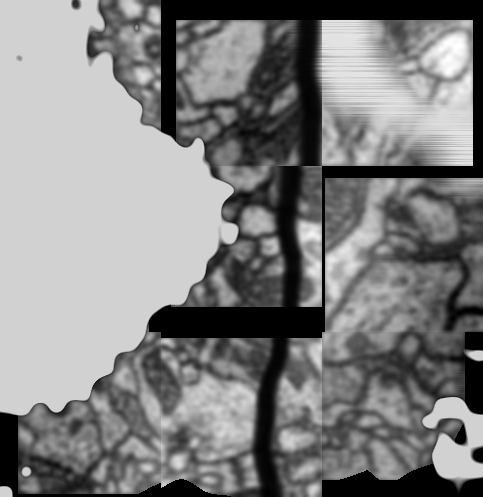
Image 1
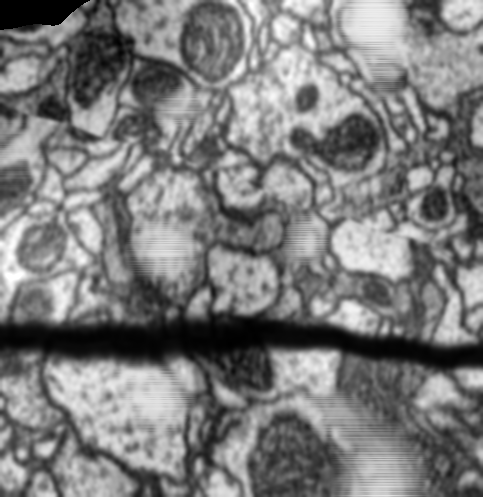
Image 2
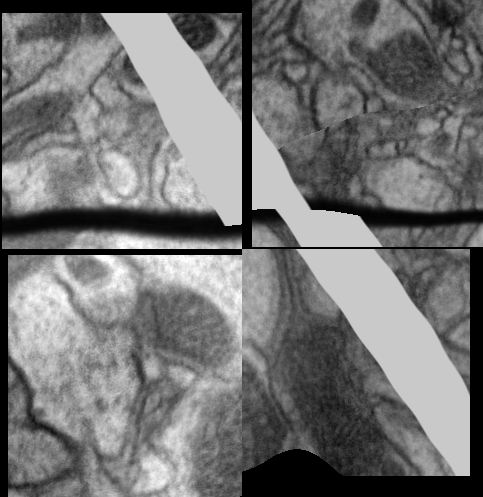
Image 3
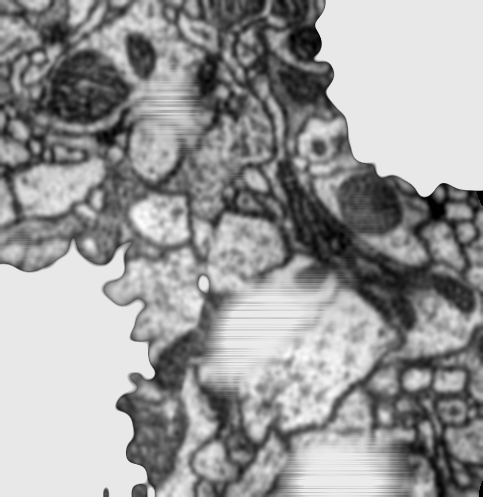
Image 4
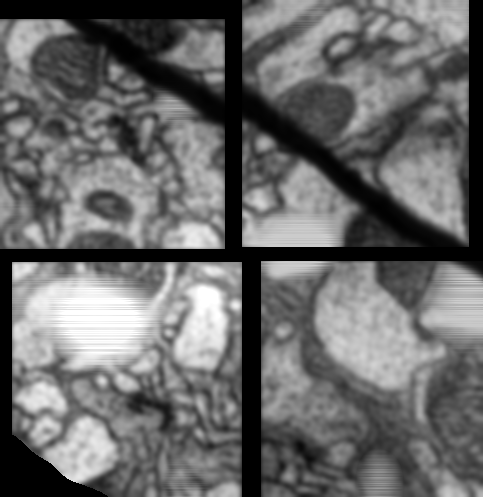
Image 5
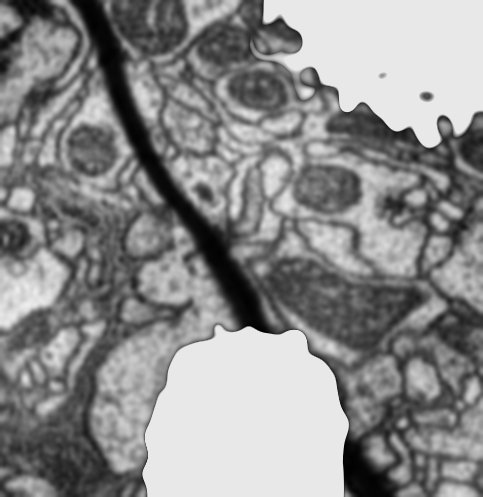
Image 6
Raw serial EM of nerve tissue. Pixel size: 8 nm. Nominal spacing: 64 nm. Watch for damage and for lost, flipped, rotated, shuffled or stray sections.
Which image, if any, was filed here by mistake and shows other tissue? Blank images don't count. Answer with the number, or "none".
none

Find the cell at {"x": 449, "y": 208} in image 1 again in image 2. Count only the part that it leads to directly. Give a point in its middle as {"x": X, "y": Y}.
{"x": 221, "y": 492}

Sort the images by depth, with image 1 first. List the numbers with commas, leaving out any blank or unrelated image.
1, 6, 2, 3, 4, 5

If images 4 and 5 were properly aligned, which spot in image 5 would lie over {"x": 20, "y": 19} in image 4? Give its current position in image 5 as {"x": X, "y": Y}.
{"x": 36, "y": 286}

